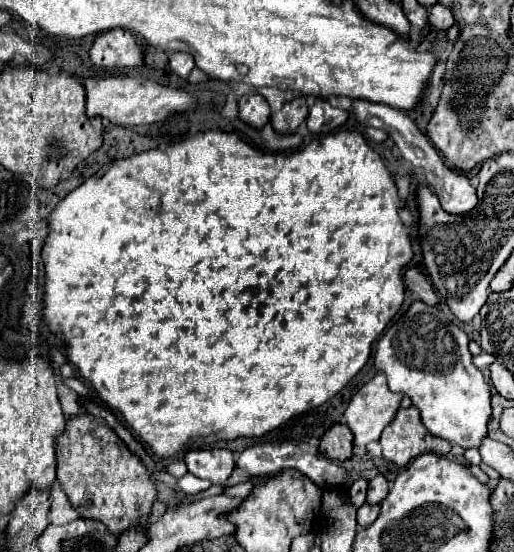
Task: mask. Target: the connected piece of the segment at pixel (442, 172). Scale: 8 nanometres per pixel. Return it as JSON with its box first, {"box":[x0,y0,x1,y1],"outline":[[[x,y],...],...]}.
{"box":[353,101,477,215],"outline":[[[355,101],[353,105],[353,113],[357,117],[357,121],[365,127],[379,127],[379,129],[385,129],[389,131],[391,139],[395,141],[395,145],[399,147],[401,151],[401,157],[405,161],[409,161],[413,167],[417,169],[423,169],[425,173],[425,179],[429,183],[429,187],[435,191],[435,195],[439,197],[441,201],[441,207],[447,211],[447,213],[453,213],[453,215],[463,215],[463,213],[469,213],[475,205],[477,205],[477,193],[475,193],[475,187],[469,183],[469,179],[463,175],[463,173],[457,173],[455,169],[449,169],[439,151],[431,145],[431,141],[417,129],[417,125],[407,117],[407,113],[399,111],[399,109],[393,109],[393,107],[387,107],[387,105],[379,105],[379,103],[367,103],[367,101]]]}

